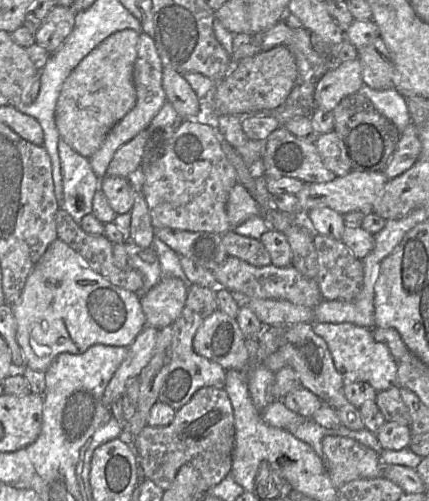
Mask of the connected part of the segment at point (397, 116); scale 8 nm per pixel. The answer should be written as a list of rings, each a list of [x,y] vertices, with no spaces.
[[[363,84],[358,92],[365,95],[379,113],[391,120],[400,132],[412,123],[407,101],[394,87],[375,90]]]

